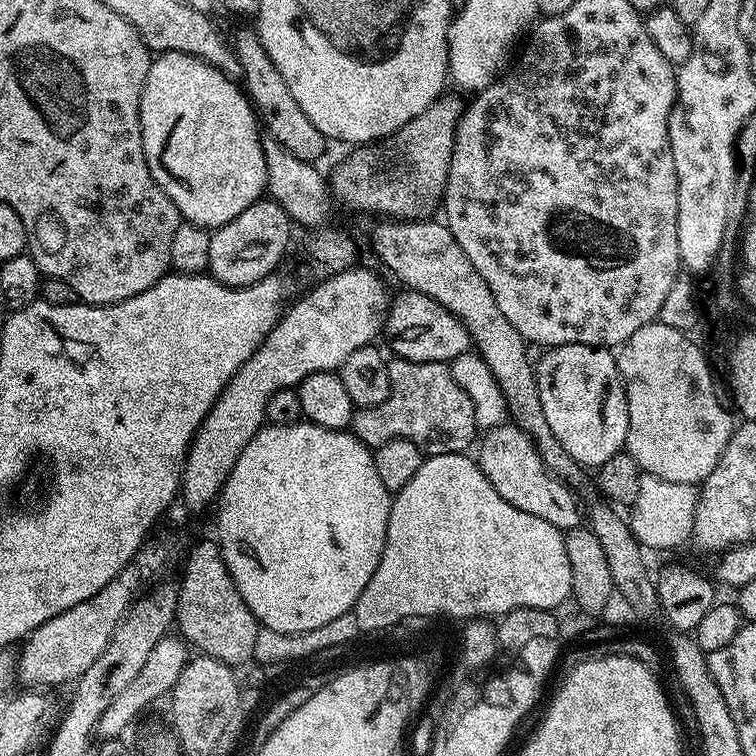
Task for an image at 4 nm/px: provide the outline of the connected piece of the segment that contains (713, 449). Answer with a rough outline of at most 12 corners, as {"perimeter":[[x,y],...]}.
{"perimeter":[[653,322],[618,352],[623,451],[699,486],[732,437],[708,360]]}

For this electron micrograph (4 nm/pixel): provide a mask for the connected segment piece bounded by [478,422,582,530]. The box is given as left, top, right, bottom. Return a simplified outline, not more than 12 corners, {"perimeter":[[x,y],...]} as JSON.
{"perimeter":[[512,422],[487,429],[490,486],[550,526],[581,527],[571,487]]}

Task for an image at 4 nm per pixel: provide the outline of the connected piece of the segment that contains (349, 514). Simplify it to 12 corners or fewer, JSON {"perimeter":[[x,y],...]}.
{"perimeter":[[265,423],[215,535],[263,627],[355,609],[392,496],[373,449]]}

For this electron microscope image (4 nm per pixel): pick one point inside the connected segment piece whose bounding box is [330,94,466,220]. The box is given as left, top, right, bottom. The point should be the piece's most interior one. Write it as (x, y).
(403, 176)

